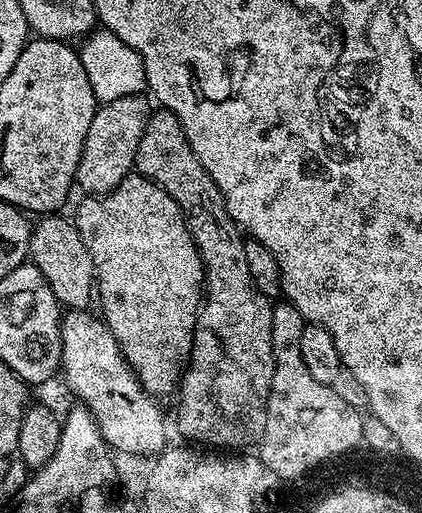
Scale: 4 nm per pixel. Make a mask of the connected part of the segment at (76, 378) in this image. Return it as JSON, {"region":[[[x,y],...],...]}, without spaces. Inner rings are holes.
{"region":[[[66,309],[61,319],[61,369],[70,385],[74,399],[95,416],[105,442],[114,450],[142,456],[154,456],[166,449],[165,414],[154,395],[148,394],[137,373],[123,356],[115,336],[96,313],[89,310]]]}

